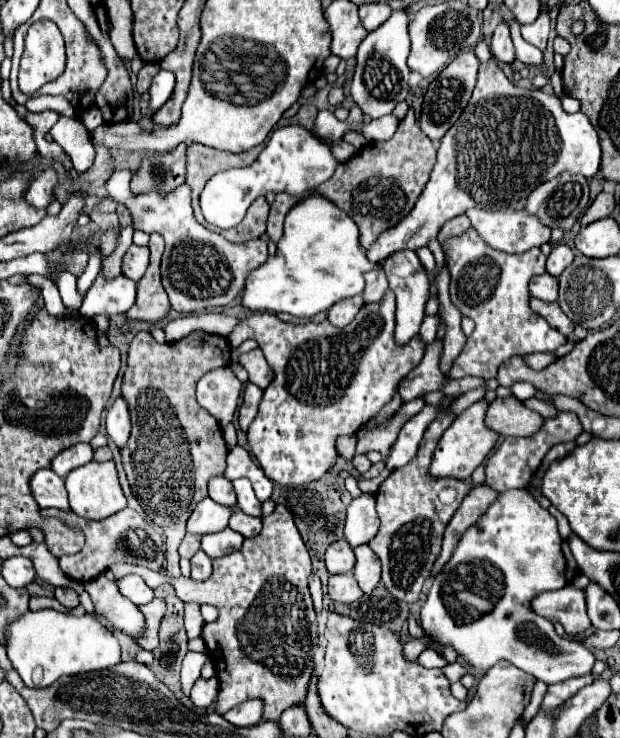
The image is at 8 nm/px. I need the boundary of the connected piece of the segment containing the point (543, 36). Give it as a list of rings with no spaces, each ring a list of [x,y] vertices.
[[[545,10],[545,12],[539,14],[539,18],[533,24],[521,26],[521,32],[523,32],[523,38],[529,44],[533,44],[533,46],[537,46],[539,50],[545,52],[545,48],[547,48],[547,34],[549,34],[549,12]]]

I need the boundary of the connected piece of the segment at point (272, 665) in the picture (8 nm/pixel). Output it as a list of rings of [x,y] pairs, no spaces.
[[[277,504],[273,514],[263,518],[263,530],[247,538],[235,554],[227,558],[213,560],[213,574],[197,582],[193,578],[173,578],[171,584],[183,602],[211,604],[219,610],[219,618],[203,626],[201,638],[207,646],[209,658],[217,672],[221,692],[215,702],[215,712],[225,714],[237,704],[249,698],[265,700],[265,720],[277,720],[289,706],[305,700],[307,682],[313,674],[313,656],[317,652],[317,620],[307,588],[307,578],[311,576],[311,558],[305,542],[293,522],[293,516],[283,504]]]

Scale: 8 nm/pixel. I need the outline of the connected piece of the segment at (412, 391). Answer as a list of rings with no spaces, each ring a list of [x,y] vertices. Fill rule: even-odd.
[[[437,338],[435,342],[431,342],[425,350],[423,362],[411,370],[411,374],[407,378],[403,378],[403,384],[399,384],[399,394],[403,398],[403,402],[409,402],[421,394],[433,392],[433,390],[441,390],[447,396],[461,395],[467,391],[477,389],[486,384],[486,390],[496,390],[499,383],[496,378],[484,380],[478,377],[467,376],[455,382],[446,379],[439,368],[440,355],[443,349],[443,340]]]

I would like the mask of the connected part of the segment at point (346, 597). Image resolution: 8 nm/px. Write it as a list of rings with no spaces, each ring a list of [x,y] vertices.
[[[335,574],[335,576],[329,576],[327,592],[329,592],[329,596],[335,602],[343,602],[343,604],[353,604],[353,602],[363,598],[363,592],[357,586],[353,574]]]

